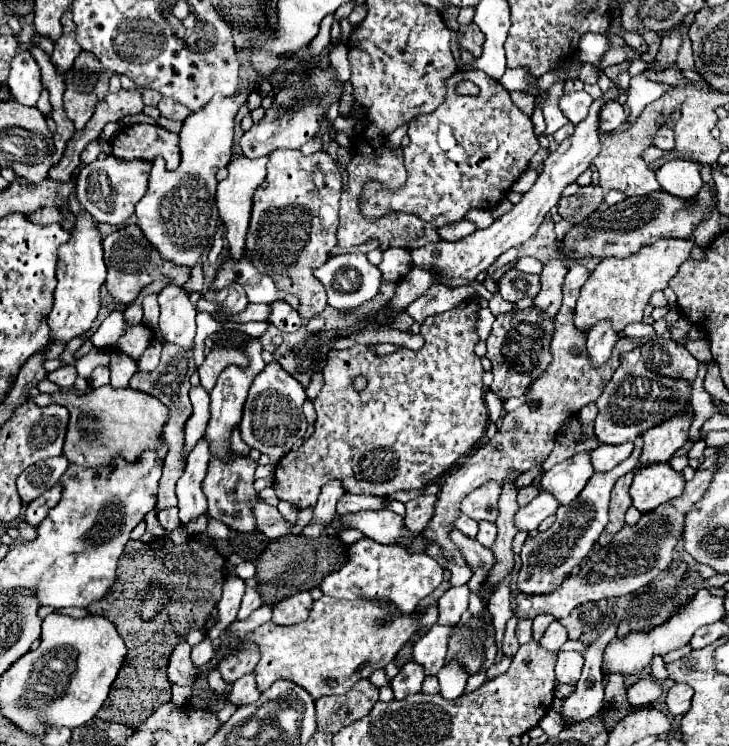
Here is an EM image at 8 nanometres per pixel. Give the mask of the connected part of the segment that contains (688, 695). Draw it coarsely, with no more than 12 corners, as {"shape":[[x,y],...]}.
{"shape":[[673,684],[667,692],[667,708],[681,716],[691,708],[693,688]]}

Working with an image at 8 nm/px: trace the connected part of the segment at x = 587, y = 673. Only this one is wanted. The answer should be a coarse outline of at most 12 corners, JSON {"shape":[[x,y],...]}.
{"shape":[[611,624],[583,654],[585,666],[571,696],[561,698],[563,722],[585,720],[603,708],[603,644]]}

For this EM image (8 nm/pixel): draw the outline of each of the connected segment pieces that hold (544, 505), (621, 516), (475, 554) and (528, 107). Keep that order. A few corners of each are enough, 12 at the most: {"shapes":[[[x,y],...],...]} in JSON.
{"shapes":[[[541,490],[517,512],[519,530],[535,530],[559,508],[557,498]],[[633,472],[621,476],[611,490],[609,524],[599,544],[623,528],[631,506],[629,486]],[[449,532],[451,542],[473,566],[469,588],[481,592],[489,568],[495,564],[491,548],[475,538]],[[511,92],[511,98],[527,116],[533,114],[535,96]]]}

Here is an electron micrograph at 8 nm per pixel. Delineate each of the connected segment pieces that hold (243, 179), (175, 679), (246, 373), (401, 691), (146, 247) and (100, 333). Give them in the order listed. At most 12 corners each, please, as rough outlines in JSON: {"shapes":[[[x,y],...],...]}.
{"shapes":[[[233,154],[217,184],[227,256],[239,260],[268,156]],[[181,640],[169,656],[169,682],[193,686],[191,646]],[[257,338],[241,344],[247,366],[227,366],[211,394],[205,438],[225,458],[251,380],[265,366]],[[413,660],[391,680],[395,698],[421,692],[425,668]],[[137,224],[103,240],[105,288],[131,304],[143,286],[189,268],[161,260]],[[111,312],[91,336],[97,348],[113,348],[131,330],[123,312]]]}

